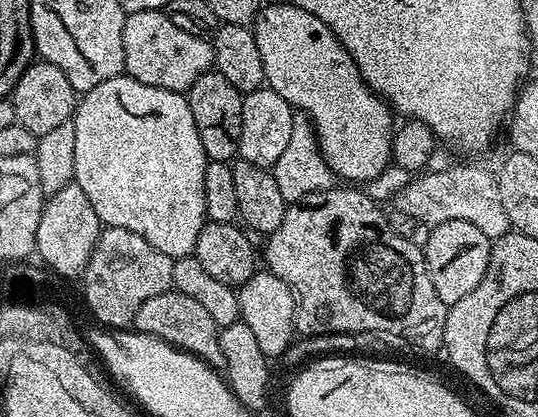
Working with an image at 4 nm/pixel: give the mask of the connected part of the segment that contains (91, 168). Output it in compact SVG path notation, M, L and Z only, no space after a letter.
M125 73L112 77L96 89L85 92L77 100L72 116L76 133L76 161L74 162L74 182L84 189L88 201L92 201L92 209L96 209L96 217L106 227L132 229L132 233L140 233L148 245L160 249L160 253L169 255L171 259L180 259L183 255L193 255L196 237L200 237L200 229L208 221L204 209L204 169L208 162L204 153L204 145L200 145L200 133L196 129L196 121L192 121L192 109L189 98L183 92L160 89L156 85L144 85Z

